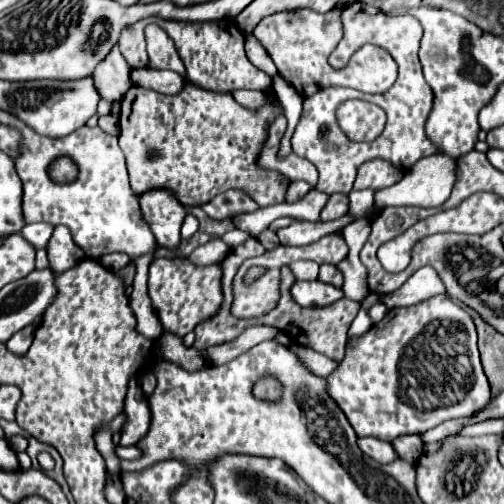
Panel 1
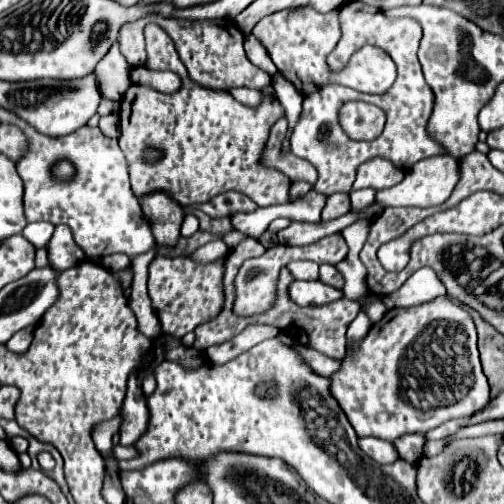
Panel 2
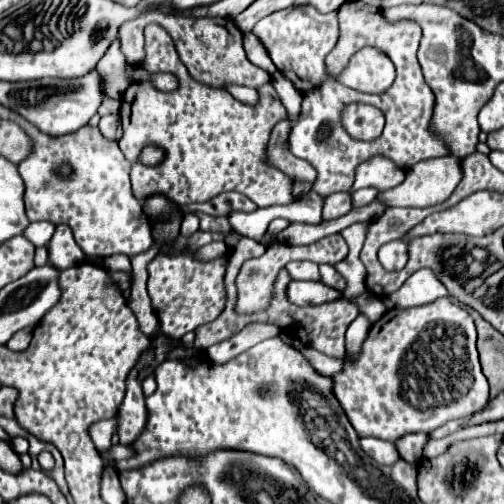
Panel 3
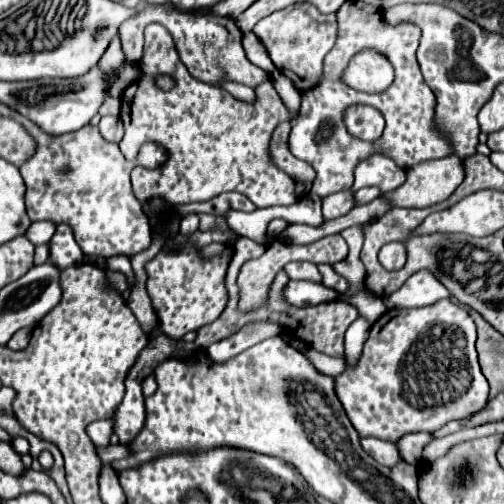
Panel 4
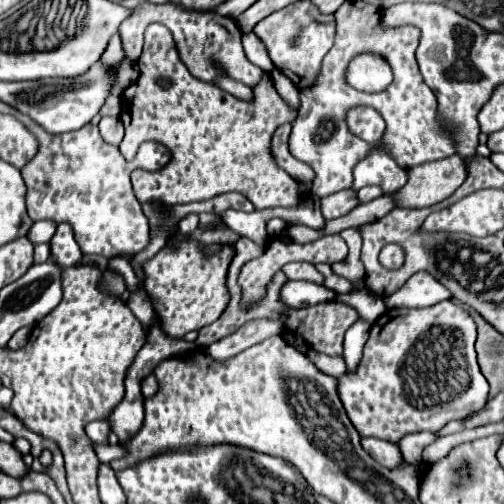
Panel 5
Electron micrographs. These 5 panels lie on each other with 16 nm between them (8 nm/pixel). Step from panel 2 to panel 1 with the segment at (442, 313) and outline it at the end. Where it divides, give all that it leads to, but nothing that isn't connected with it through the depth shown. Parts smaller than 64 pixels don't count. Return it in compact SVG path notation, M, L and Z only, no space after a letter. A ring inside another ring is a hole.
M446 294L432 296L424 304L388 310L384 320L374 324L366 334L350 338L346 352L336 372L326 378L326 392L344 410L358 438L372 436L390 442L404 434L422 434L446 420L472 416L490 402L490 384L476 346L476 326L470 314Z

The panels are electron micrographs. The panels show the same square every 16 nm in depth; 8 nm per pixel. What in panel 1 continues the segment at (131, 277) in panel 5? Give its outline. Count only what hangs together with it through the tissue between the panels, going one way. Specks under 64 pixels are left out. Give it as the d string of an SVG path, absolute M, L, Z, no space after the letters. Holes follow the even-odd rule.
M116 252L105 254L101 257L101 264L111 268L113 271L119 271L131 261L127 254Z

